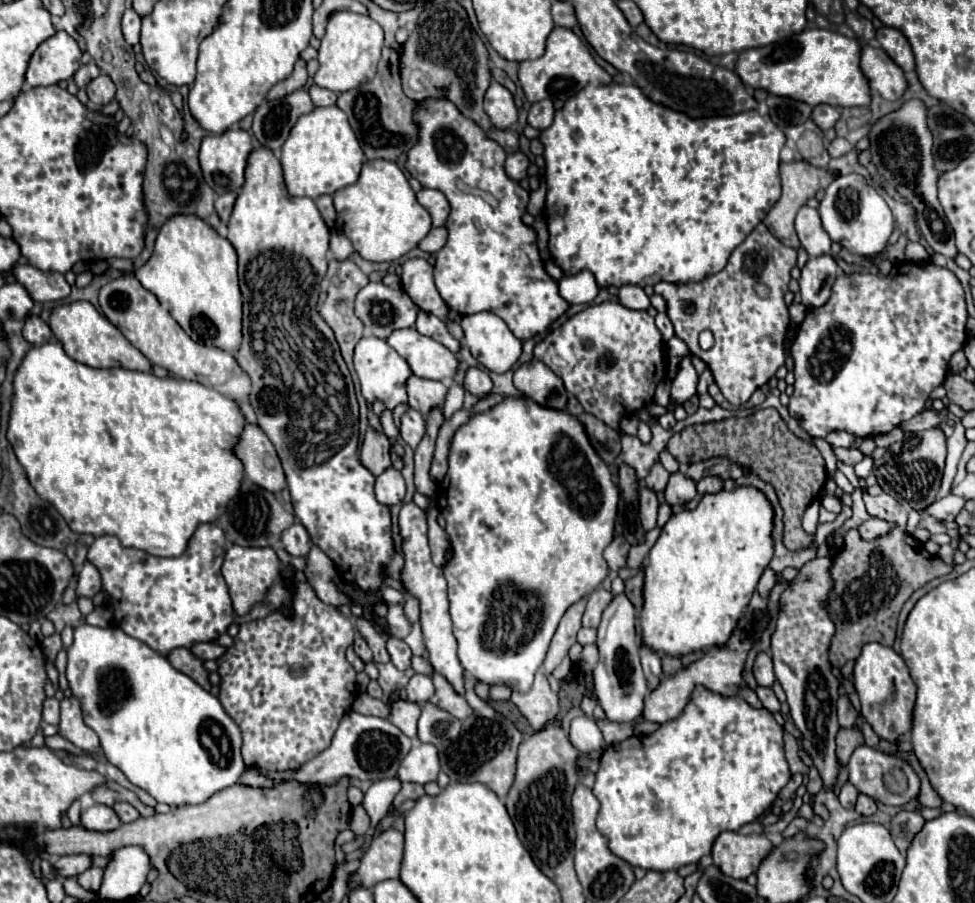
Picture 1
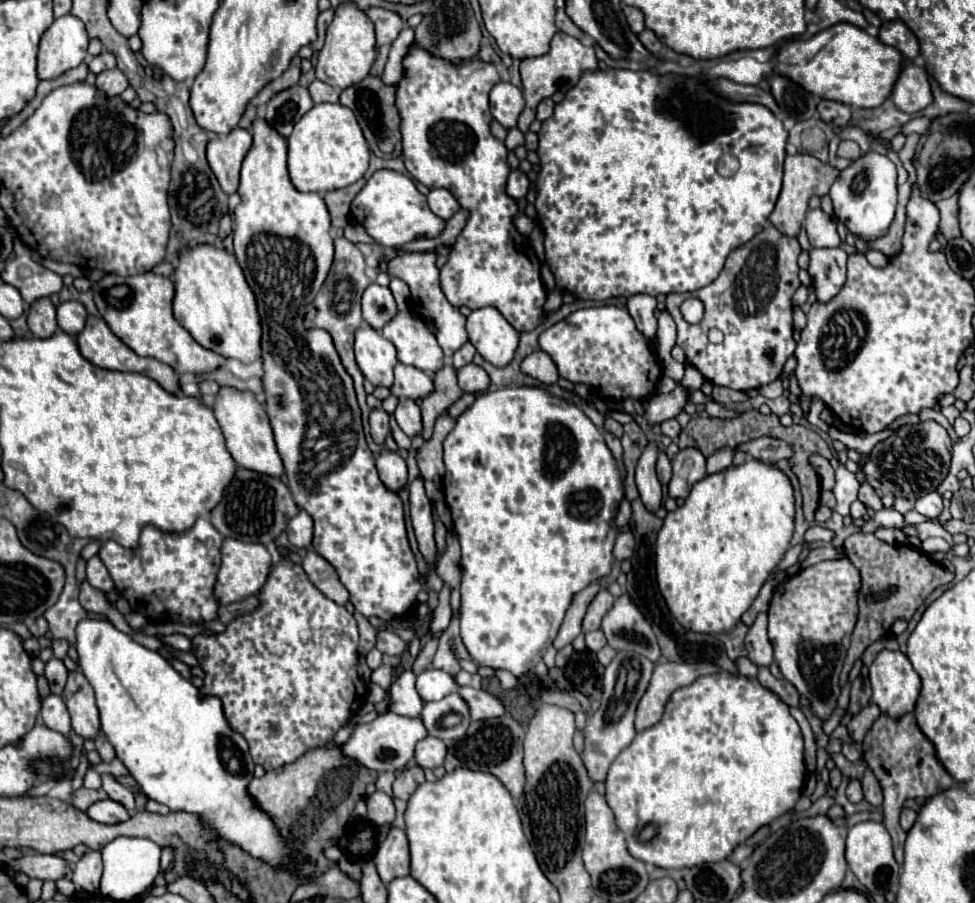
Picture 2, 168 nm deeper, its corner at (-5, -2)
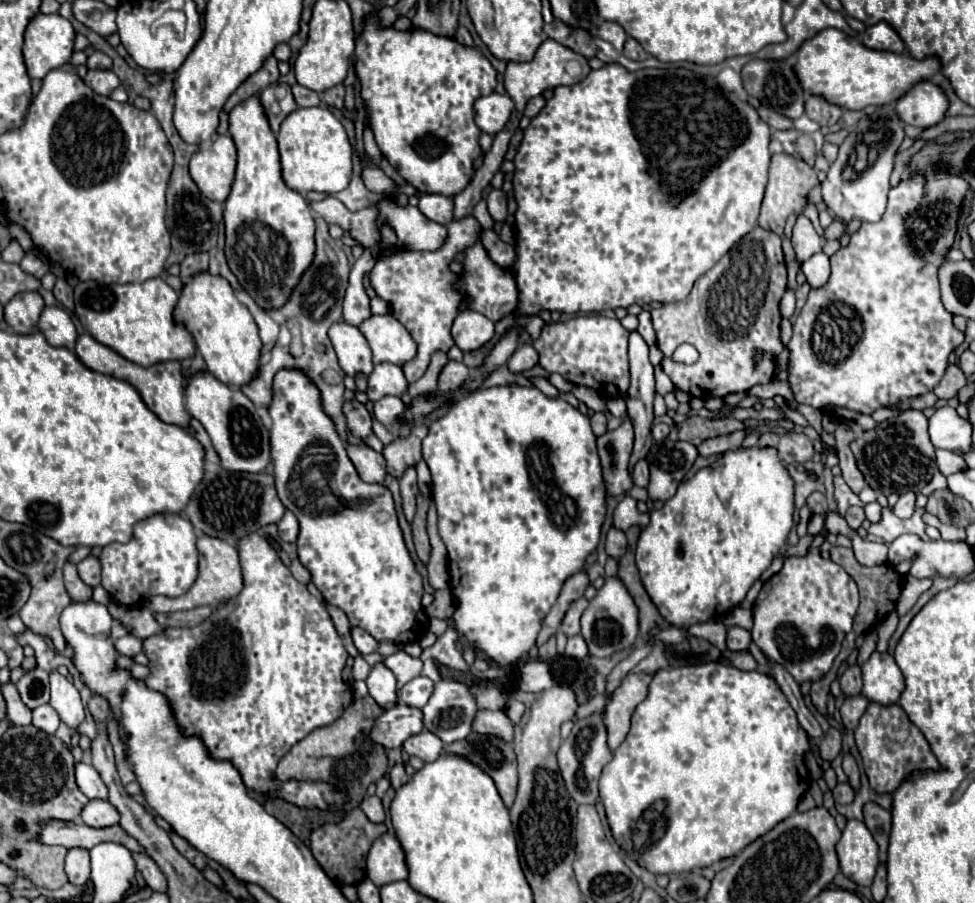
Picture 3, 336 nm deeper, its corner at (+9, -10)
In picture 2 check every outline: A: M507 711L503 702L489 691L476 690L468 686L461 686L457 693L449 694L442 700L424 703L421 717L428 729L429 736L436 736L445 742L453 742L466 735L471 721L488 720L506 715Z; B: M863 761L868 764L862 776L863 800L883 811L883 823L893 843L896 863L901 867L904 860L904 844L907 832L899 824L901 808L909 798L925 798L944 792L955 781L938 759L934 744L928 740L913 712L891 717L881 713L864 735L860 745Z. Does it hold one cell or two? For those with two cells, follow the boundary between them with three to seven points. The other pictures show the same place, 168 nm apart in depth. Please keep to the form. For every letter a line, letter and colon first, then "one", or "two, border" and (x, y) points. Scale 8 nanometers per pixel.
A: two, border (456, 693), (467, 704), (471, 720)
B: two, border (868, 766), (881, 787), (882, 803), (880, 808)

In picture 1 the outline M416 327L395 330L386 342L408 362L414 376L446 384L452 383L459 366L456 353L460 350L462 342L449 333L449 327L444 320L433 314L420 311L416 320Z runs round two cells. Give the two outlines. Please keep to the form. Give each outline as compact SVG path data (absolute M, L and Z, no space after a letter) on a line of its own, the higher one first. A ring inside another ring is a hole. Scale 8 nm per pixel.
M420 311L419 317L417 317L416 320L416 327L418 332L423 334L423 336L436 340L439 344L443 344L443 346L449 348L451 352L458 353L458 350L460 350L462 342L455 339L455 337L449 333L449 327L441 318Z
M417 328L395 330L386 342L408 362L414 376L446 384L453 382L459 366L456 353L423 336Z

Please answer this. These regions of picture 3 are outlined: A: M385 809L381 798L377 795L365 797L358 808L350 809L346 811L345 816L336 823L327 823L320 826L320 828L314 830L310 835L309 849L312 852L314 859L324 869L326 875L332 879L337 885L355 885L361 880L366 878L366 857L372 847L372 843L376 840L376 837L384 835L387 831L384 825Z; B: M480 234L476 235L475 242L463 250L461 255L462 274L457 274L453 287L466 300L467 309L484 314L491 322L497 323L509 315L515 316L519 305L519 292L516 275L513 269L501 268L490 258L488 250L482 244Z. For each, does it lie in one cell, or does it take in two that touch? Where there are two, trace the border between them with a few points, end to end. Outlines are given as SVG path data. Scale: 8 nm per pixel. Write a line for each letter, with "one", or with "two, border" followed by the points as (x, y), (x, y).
A: two, border (359, 807), (374, 823), (382, 823)
B: one

